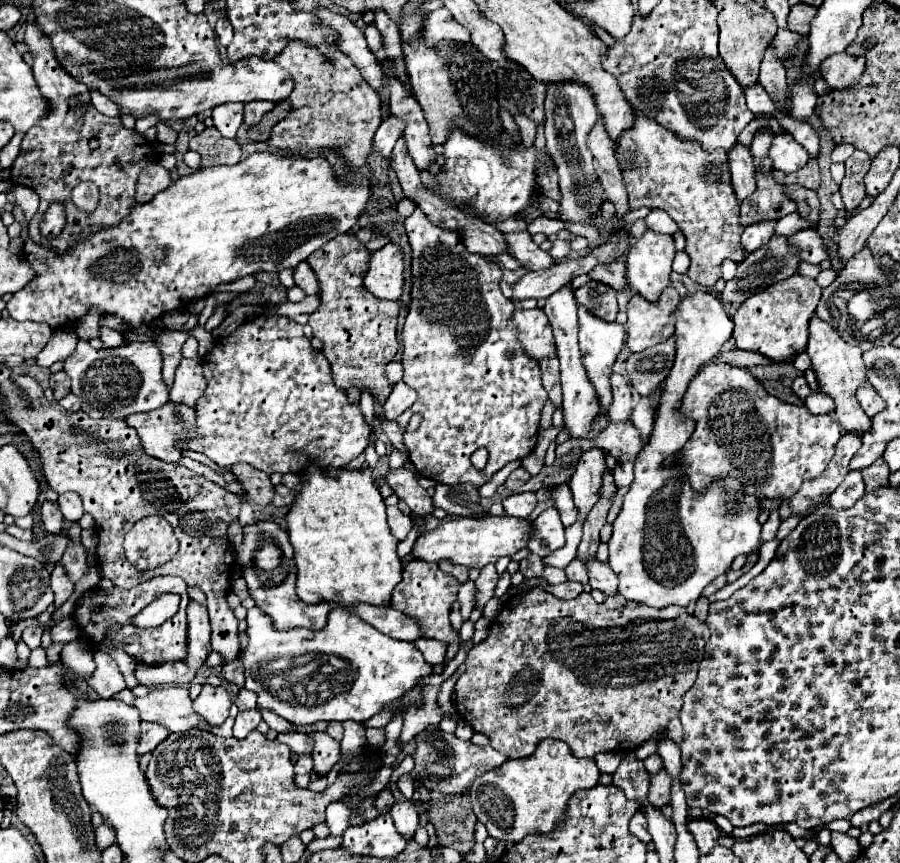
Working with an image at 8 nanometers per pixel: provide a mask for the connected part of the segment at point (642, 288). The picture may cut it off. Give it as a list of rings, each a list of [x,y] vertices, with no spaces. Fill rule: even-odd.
[[[648,230],[626,254],[632,292],[644,296],[648,302],[658,302],[660,294],[670,286],[674,254],[672,236]]]

